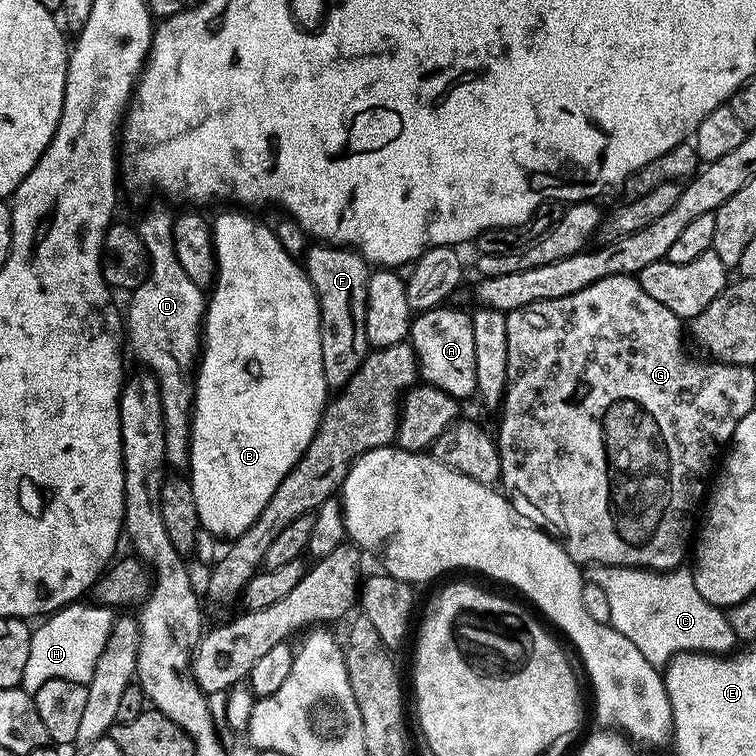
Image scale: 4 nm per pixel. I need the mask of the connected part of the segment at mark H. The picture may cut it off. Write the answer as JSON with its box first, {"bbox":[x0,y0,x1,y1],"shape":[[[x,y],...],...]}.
{"bbox":[19,602,114,694],"shape":[[[73,602],[59,612],[53,612],[43,621],[40,629],[32,632],[30,658],[26,658],[26,670],[19,687],[33,694],[42,682],[62,678],[79,684],[87,684],[94,674],[94,666],[106,646],[112,629],[114,612],[95,602]]]}

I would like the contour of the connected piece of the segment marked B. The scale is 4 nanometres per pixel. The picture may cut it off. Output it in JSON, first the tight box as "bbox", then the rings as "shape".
{"bbox":[188,210,330,538],"shape":[[[236,210],[240,212],[220,212],[216,216],[216,221],[211,221],[210,227],[214,237],[216,246],[216,278],[210,289],[210,295],[206,300],[206,315],[202,321],[202,351],[198,356],[198,371],[194,376],[194,391],[192,394],[192,426],[188,429],[188,451],[190,453],[190,469],[192,468],[192,476],[190,475],[190,483],[192,485],[192,493],[194,494],[194,502],[198,506],[198,518],[200,519],[199,527],[203,531],[211,534],[213,537],[228,536],[227,538],[235,538],[243,534],[248,527],[258,518],[258,514],[262,514],[262,510],[266,506],[266,502],[270,502],[270,498],[274,494],[274,490],[278,490],[278,486],[282,482],[282,478],[286,478],[286,474],[290,474],[290,470],[298,462],[299,453],[306,450],[306,446],[310,446],[310,442],[314,438],[314,434],[320,425],[320,415],[324,412],[324,406],[330,399],[330,389],[326,382],[326,374],[322,370],[322,338],[320,337],[320,307],[316,301],[316,291],[310,282],[308,273],[305,272],[298,263],[297,257],[286,254],[286,250],[282,250],[281,244],[278,242],[275,231],[271,227],[268,228],[264,224],[259,224],[256,220],[251,220],[249,213],[244,210]]]}

